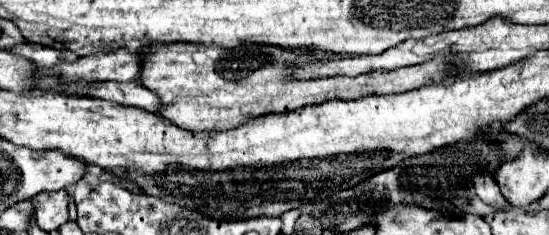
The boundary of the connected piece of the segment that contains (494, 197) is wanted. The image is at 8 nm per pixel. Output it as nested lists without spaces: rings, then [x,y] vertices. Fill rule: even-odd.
[[[477,175],[477,179],[473,179],[473,185],[475,185],[475,189],[477,189],[477,195],[479,195],[485,203],[489,203],[491,207],[495,207],[495,209],[505,209],[505,207],[507,207],[507,201],[505,201],[505,197],[501,195],[501,191],[499,191],[499,187],[497,187],[497,183],[493,181],[491,175]]]

